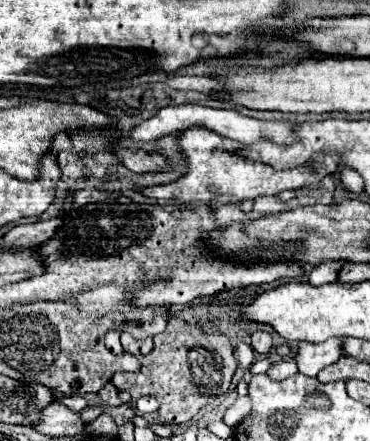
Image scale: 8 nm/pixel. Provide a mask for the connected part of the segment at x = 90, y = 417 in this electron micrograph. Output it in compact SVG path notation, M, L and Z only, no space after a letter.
M88 405L88 407L84 407L84 409L80 411L80 417L82 417L84 425L88 425L88 423L96 421L102 413L104 413L104 409L102 409L100 405Z

